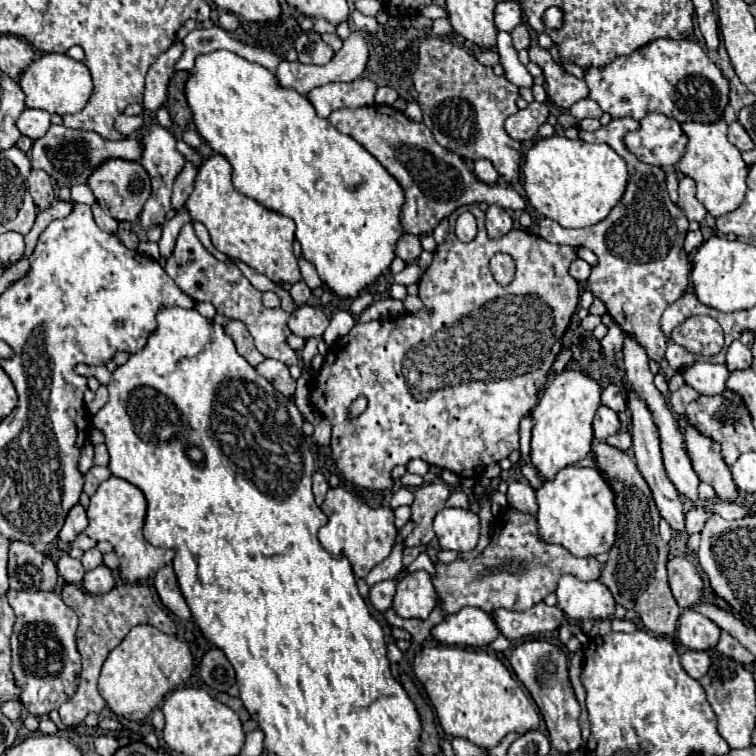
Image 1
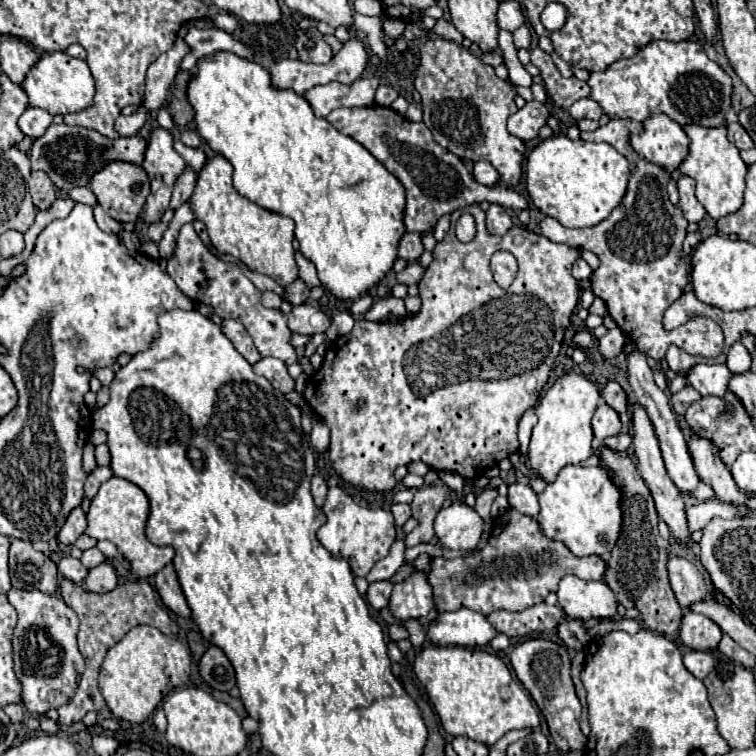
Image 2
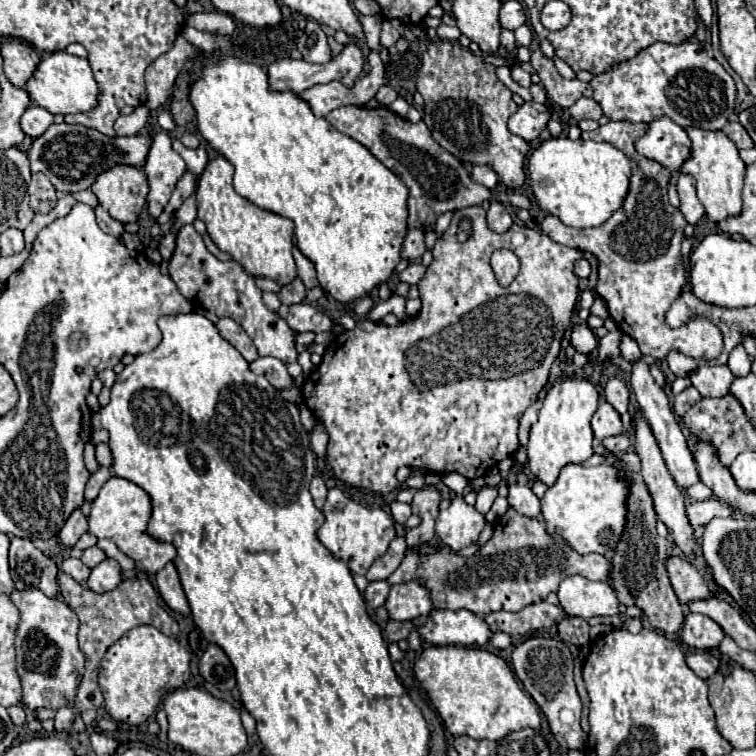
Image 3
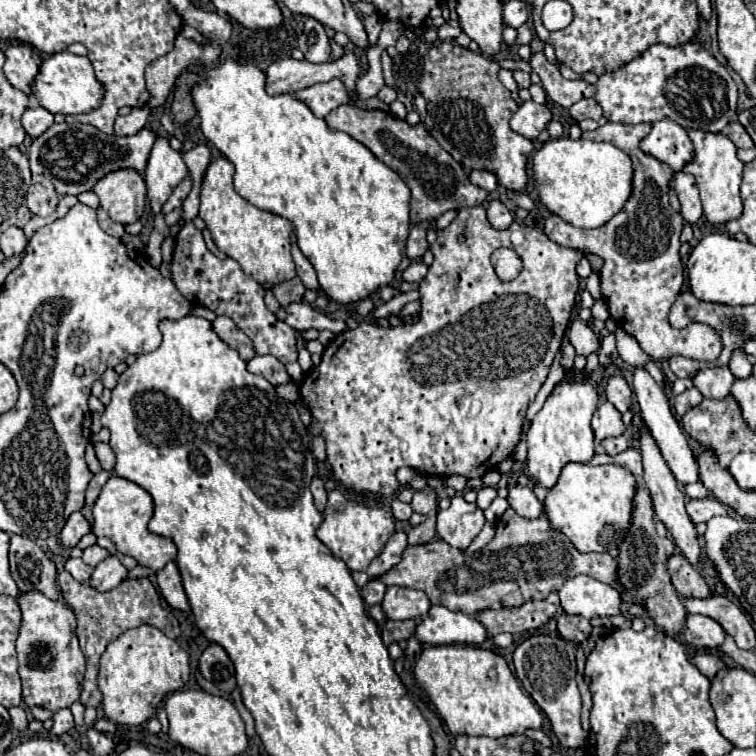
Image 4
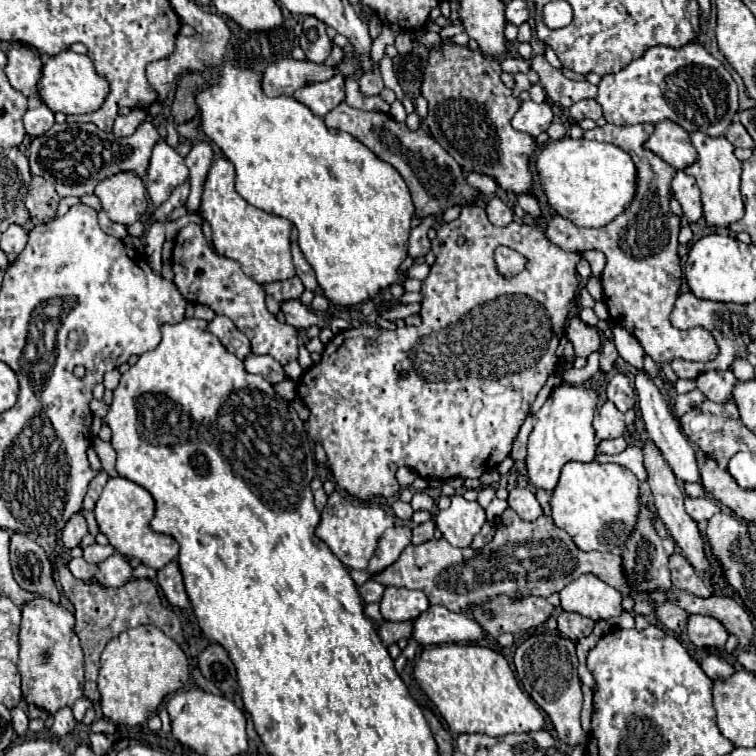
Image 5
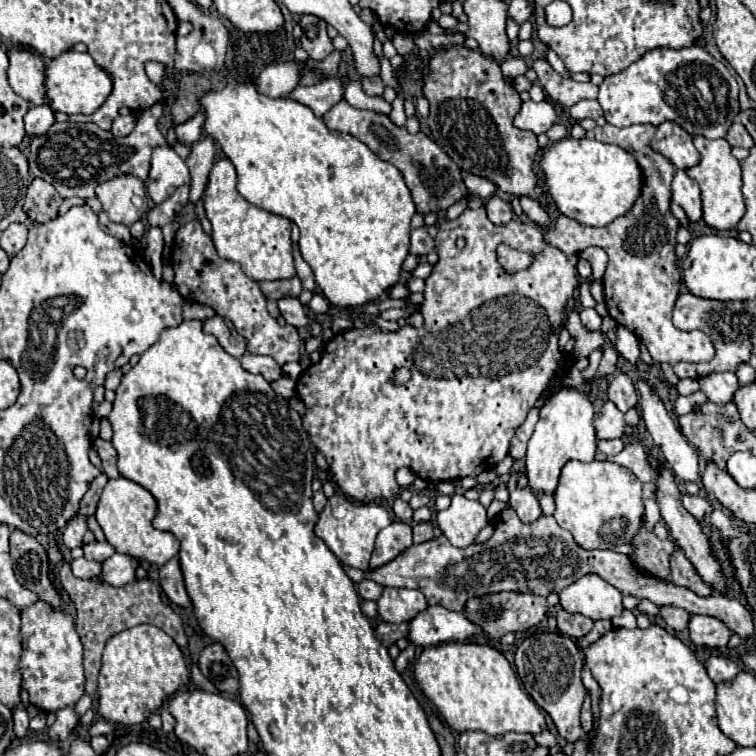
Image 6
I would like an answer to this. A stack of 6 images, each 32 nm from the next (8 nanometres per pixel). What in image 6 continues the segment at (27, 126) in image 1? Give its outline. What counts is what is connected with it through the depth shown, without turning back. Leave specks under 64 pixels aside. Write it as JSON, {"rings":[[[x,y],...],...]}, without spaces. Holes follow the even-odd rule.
{"rings":[[[48,104],[32,106],[24,116],[24,124],[26,124],[28,136],[40,136],[40,134],[48,132],[50,126],[54,124],[54,112]]]}

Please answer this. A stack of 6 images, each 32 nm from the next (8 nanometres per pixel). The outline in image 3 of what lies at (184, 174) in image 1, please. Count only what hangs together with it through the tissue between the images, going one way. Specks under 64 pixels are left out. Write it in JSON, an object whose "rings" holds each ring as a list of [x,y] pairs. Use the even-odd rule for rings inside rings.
{"rings":[[[186,170],[186,174],[178,180],[178,184],[174,188],[172,198],[170,198],[168,206],[166,206],[166,210],[168,212],[174,212],[176,208],[180,208],[180,204],[194,192],[194,188],[196,188],[196,176],[192,176],[192,172]]]}

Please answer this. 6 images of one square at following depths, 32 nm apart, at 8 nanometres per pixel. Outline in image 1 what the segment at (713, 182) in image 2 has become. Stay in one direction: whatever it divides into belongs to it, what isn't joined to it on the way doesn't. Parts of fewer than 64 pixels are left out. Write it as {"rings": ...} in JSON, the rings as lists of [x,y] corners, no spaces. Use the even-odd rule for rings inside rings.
{"rings":[[[724,118],[704,124],[704,122],[684,122],[682,124],[684,134],[688,136],[688,146],[676,164],[676,168],[692,178],[698,186],[696,198],[704,204],[704,208],[712,216],[722,216],[726,212],[732,212],[740,206],[746,194],[746,176],[748,176],[748,166],[740,156],[740,150],[728,142],[726,138],[726,122]]]}

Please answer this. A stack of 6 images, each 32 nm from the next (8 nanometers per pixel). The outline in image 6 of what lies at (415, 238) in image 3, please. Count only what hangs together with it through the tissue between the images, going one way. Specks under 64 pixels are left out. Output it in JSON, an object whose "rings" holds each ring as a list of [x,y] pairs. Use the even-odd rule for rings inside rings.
{"rings":[[[426,226],[412,230],[412,236],[410,236],[410,254],[422,258],[422,256],[426,256],[432,250],[434,250],[434,240],[428,236]]]}

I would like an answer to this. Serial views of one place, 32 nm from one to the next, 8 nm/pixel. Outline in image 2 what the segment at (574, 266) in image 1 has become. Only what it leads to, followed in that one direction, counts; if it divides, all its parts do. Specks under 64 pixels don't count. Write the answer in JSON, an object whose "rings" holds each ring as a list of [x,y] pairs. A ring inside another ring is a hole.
{"rings":[[[578,258],[578,260],[574,262],[574,266],[572,266],[572,276],[574,276],[576,280],[586,280],[586,278],[590,278],[590,274],[592,274],[592,268],[590,268],[582,258]]]}

